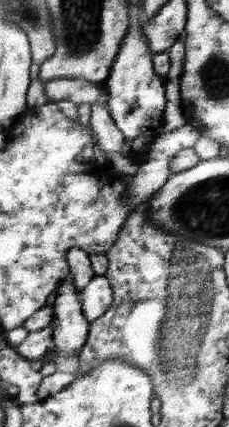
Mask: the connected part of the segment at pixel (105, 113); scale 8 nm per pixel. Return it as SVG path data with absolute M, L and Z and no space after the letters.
M107 101L91 105L90 124L99 147L107 153L123 155L125 136L114 124L107 108Z

